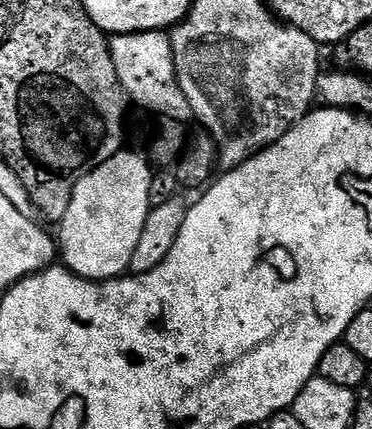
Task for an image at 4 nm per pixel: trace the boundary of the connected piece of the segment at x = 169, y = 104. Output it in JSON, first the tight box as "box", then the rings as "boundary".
{"box":[109,31,191,121],"boundary":[[[144,31],[138,35],[114,35],[109,39],[109,52],[115,61],[115,73],[119,77],[126,96],[133,99],[149,113],[175,117],[185,121],[191,112],[175,73],[173,50],[169,44],[169,35],[165,31]]]}

